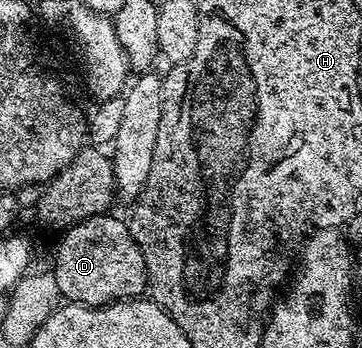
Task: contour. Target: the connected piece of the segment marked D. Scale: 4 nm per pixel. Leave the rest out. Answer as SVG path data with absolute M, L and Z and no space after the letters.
M98 214L64 229L62 236L65 237L57 248L57 257L53 260L51 271L55 282L59 282L62 297L68 303L85 304L88 308L101 308L104 304L115 304L119 300L140 297L146 291L147 277L141 247L135 242L124 219L116 220L113 214Z

